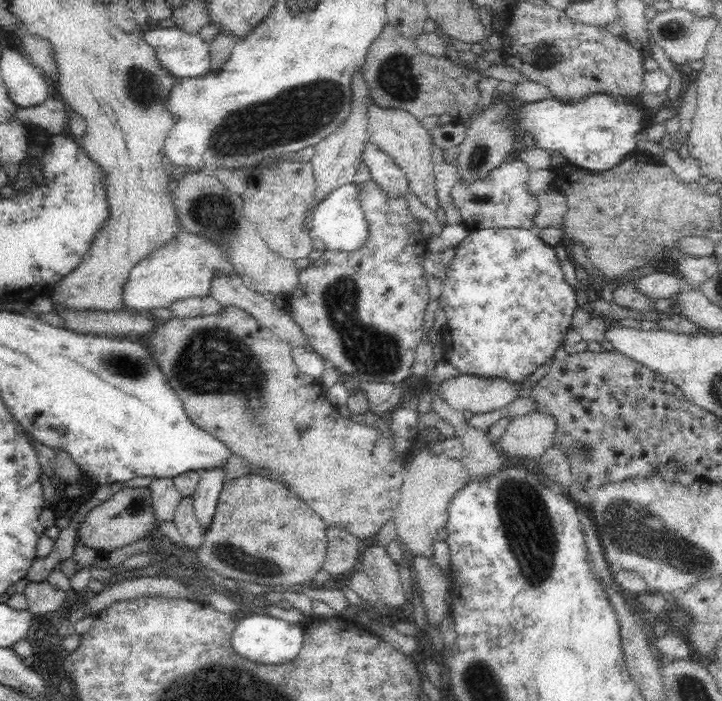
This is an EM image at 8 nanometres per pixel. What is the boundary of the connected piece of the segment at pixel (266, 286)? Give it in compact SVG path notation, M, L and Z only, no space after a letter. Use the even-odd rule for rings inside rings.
M204 170L182 173L172 189L173 205L182 231L208 239L222 249L232 274L238 275L249 290L288 296L298 287L299 270L294 261L282 258L268 248L256 227L246 218L243 198L226 189L213 173Z

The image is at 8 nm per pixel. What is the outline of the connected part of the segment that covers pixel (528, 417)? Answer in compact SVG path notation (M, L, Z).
M534 410L513 418L508 430L498 440L497 447L503 456L514 458L541 457L554 446L557 422L553 416Z

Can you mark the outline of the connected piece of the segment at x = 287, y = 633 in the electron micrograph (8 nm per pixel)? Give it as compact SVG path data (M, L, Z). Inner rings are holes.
M252 614L236 620L235 629L231 634L232 650L240 657L258 662L258 664L284 664L292 660L303 645L301 624L290 624L284 620L265 614Z

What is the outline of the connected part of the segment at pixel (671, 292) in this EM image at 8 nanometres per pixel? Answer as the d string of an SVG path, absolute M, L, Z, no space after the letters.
M657 270L645 271L635 282L640 293L654 300L672 299L676 294L682 294L682 290L686 288L680 278Z

